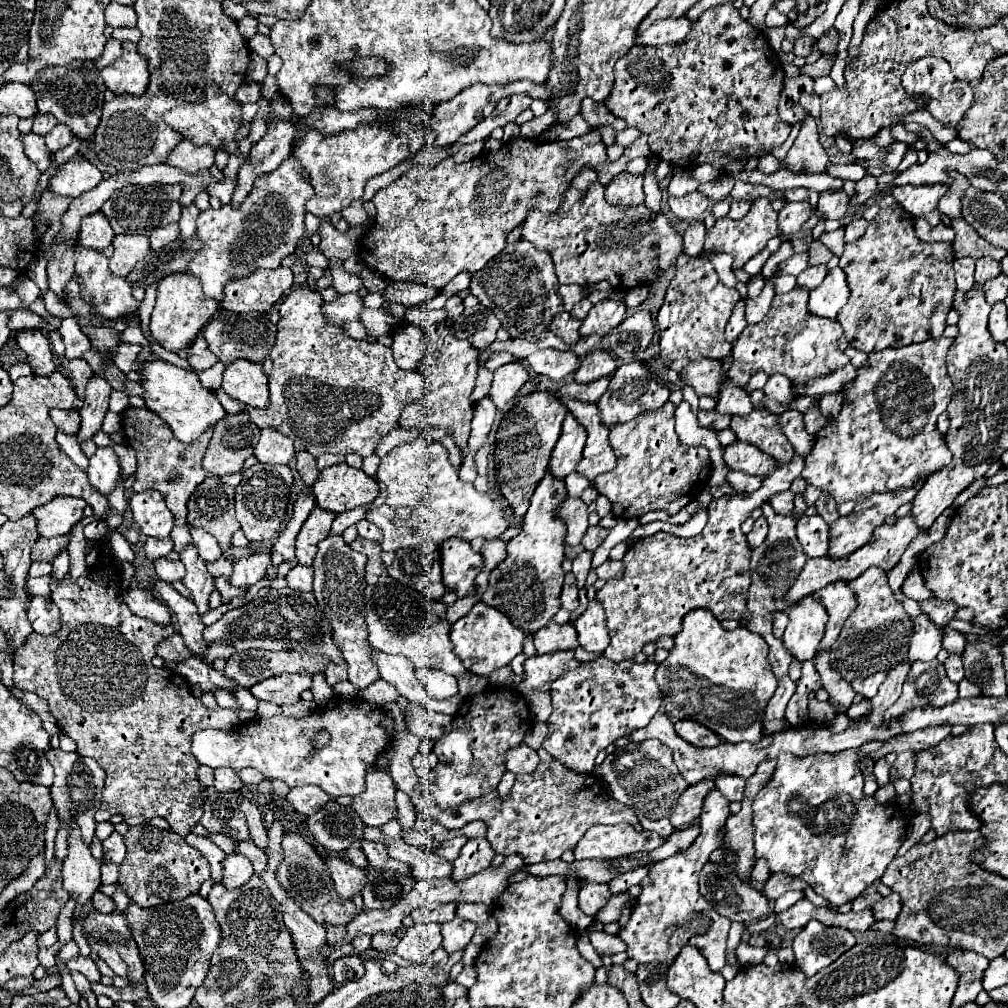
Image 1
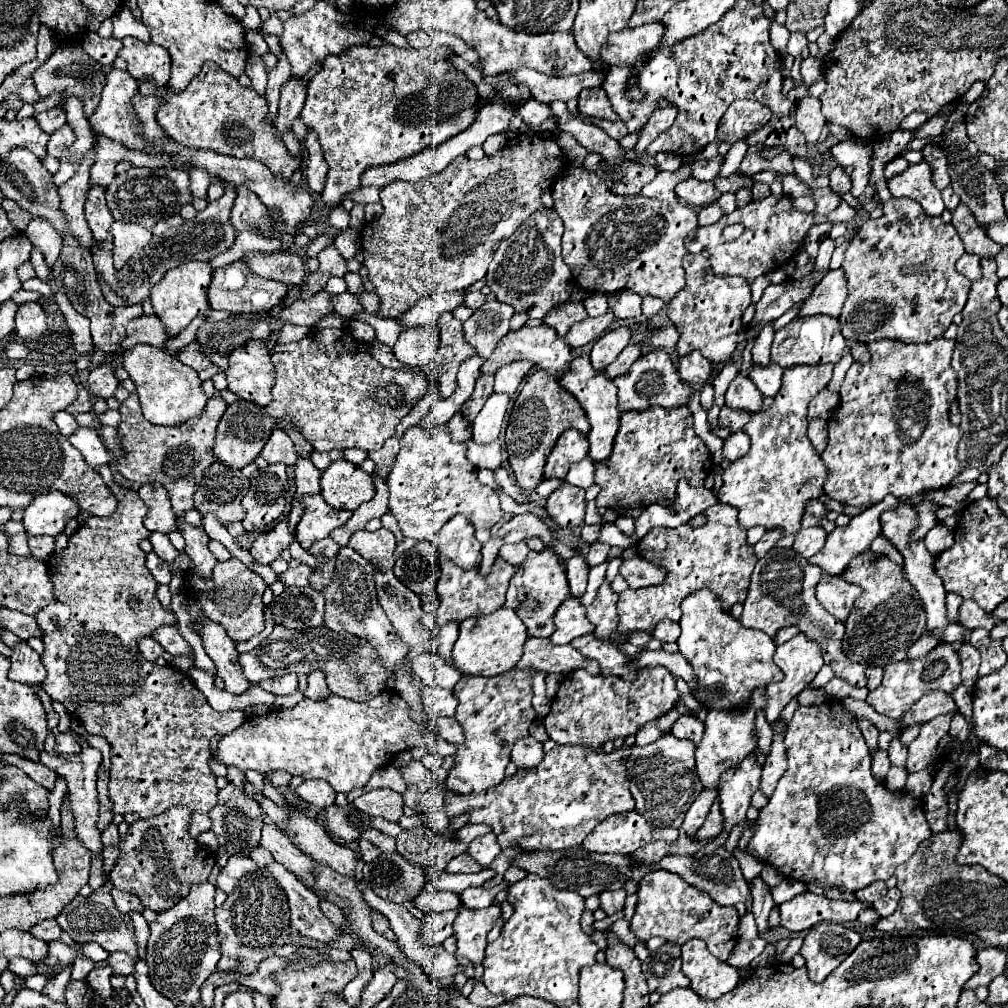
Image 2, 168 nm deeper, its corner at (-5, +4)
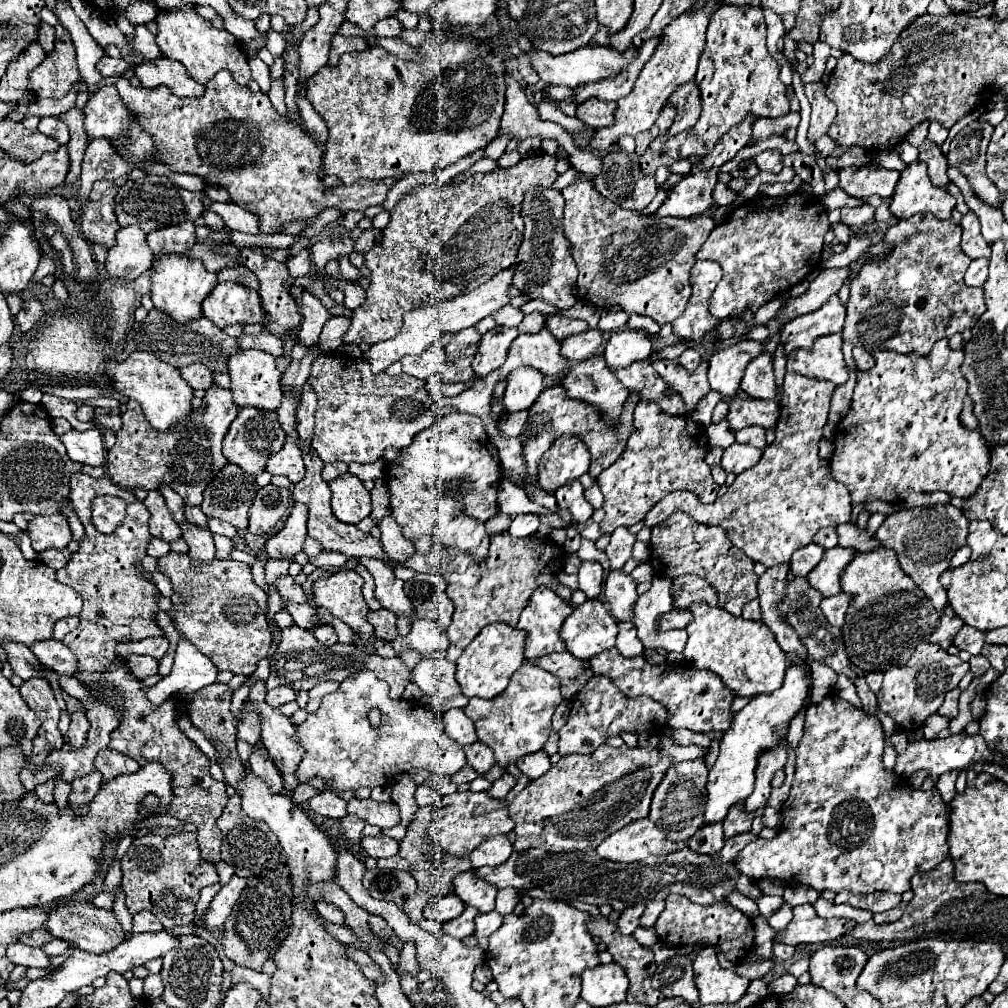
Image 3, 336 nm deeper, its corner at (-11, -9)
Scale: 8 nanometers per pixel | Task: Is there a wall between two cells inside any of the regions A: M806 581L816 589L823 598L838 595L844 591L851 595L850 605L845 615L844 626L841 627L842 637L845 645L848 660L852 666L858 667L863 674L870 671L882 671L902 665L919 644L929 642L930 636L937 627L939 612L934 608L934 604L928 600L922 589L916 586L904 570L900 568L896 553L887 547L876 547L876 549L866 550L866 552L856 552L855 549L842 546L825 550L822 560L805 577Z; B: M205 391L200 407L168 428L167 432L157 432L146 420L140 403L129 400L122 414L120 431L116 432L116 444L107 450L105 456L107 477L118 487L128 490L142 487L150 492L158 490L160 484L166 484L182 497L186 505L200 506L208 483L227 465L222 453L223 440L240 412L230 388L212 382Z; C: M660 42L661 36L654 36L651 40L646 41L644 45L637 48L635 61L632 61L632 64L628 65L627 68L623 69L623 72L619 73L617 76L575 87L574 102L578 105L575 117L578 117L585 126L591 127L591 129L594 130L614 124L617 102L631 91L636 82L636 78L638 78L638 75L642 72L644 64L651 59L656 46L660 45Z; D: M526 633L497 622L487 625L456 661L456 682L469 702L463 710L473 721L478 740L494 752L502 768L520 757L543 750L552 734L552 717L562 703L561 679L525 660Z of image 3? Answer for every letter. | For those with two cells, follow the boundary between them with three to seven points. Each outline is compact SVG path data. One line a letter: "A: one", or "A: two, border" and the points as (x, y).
A: two, border (857, 552), (839, 574), (841, 590)
B: one
C: two, border (616, 102), (589, 97), (577, 104)
D: two, border (525, 660), (511, 675), (507, 686), (501, 692), (491, 698), (473, 696), (469, 699)

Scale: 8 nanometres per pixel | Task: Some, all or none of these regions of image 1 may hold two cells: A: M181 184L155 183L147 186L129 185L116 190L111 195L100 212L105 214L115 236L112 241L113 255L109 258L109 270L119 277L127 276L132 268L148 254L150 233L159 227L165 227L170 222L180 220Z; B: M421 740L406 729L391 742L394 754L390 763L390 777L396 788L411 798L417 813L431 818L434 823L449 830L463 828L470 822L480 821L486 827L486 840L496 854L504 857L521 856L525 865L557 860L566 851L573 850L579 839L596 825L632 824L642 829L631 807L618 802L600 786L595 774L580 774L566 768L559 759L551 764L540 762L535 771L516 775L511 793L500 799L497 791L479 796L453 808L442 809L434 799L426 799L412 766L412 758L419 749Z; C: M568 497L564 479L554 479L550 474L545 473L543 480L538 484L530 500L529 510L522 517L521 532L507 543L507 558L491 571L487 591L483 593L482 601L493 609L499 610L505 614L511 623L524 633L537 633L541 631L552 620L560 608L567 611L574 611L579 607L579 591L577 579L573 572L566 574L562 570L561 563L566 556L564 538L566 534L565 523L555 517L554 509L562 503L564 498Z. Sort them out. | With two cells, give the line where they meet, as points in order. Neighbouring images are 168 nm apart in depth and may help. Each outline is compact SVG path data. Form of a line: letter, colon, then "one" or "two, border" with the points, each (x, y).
A: two, border (115, 234), (132, 234), (149, 235)
B: one
C: two, border (564, 573), (559, 597), (561, 607)

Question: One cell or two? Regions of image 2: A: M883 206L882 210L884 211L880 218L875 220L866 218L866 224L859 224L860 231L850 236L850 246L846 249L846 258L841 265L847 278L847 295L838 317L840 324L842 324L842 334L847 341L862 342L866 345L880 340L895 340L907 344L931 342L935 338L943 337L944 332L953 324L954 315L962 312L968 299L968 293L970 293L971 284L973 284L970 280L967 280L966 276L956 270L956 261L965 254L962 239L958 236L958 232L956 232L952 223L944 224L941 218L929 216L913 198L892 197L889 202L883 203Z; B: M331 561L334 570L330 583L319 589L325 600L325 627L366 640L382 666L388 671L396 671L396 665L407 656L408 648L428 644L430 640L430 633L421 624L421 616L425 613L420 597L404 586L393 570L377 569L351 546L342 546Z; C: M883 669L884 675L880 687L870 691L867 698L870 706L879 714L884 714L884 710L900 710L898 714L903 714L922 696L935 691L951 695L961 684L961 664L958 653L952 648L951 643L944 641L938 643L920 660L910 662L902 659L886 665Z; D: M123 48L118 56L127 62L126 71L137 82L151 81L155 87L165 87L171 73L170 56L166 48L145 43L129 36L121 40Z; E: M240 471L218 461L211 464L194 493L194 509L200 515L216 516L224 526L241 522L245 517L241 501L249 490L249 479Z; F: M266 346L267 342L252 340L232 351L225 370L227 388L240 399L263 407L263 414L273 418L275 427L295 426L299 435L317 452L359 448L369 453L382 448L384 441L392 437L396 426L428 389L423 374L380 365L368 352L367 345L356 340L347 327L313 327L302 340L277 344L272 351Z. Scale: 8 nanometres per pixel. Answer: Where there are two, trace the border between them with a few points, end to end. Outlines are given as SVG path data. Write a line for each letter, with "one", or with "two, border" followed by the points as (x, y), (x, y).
A: one
B: two, border (376, 568), (373, 571), (373, 578), (377, 601), (391, 623), (395, 635), (408, 647)
C: one
D: one
E: one
F: two, border (271, 351), (270, 358), (275, 372), (271, 388), (272, 399), (263, 407)

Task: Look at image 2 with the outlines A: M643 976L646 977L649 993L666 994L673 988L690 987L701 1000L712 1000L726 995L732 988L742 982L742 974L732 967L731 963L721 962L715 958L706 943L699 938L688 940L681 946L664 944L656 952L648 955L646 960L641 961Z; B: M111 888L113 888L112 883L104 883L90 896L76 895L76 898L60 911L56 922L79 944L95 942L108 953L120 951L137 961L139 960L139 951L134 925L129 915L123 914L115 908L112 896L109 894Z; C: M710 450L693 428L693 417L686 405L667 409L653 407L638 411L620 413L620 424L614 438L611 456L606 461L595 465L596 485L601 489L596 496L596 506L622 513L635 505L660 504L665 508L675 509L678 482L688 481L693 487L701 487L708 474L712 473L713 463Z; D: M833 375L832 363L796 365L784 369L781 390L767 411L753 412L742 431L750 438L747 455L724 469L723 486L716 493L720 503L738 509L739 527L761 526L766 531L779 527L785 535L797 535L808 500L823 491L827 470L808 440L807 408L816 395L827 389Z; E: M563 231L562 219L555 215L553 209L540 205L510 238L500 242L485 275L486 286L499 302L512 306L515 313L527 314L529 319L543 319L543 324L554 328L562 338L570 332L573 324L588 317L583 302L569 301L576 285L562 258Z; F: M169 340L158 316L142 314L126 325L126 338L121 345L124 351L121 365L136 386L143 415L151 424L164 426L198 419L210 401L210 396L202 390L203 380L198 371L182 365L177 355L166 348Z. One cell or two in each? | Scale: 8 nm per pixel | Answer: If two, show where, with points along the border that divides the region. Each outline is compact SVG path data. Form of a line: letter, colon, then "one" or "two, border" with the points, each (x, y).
A: two, border (681, 947), (680, 968), (689, 980), (689, 986)
B: one
C: one
D: one
E: two, border (569, 301), (565, 301), (551, 309), (543, 319)
F: two, border (165, 348), (149, 343), (137, 343), (124, 352)

